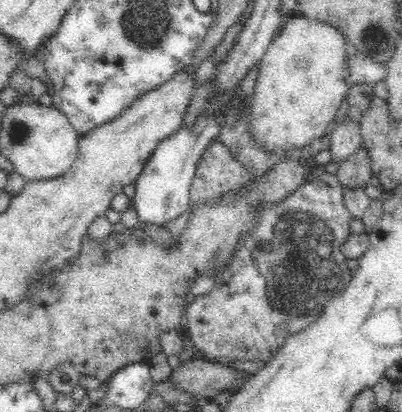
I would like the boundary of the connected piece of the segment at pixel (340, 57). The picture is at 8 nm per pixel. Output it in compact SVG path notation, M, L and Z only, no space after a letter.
M301 16L286 19L281 32L273 39L273 42L268 46L263 58L260 60L259 75L254 86L255 93L253 94L253 98L251 98L251 102L248 103L247 117L249 117L249 122L247 123L249 123L249 135L251 135L251 139L255 141L257 147L265 149L265 151L271 153L271 155L273 153L284 153L291 149L305 148L305 146L311 144L317 137L325 135L327 126L335 120L335 116L337 116L337 111L339 110L341 103L347 98L348 88L345 80L349 71L347 71L347 65L345 65L345 56L347 56L347 52L350 49L349 44L345 41L345 37L329 23L309 20Z

